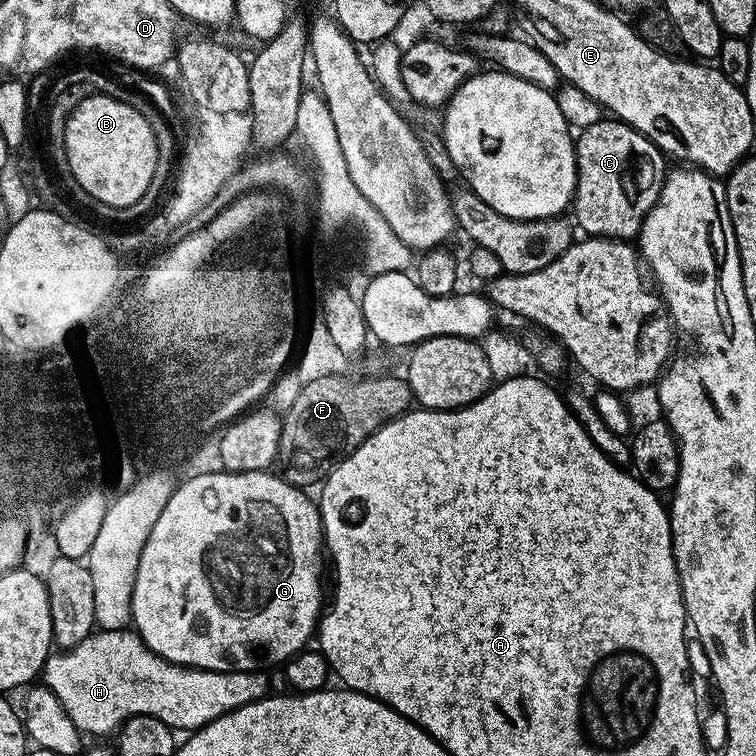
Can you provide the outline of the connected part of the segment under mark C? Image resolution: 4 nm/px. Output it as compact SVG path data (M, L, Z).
M601 118L600 121L598 121L598 123L595 124L594 126L590 126L589 128L583 129L583 131L581 131L579 133L579 135L577 135L575 137L574 143L576 145L576 195L572 197L572 203L570 205L570 208L571 208L571 211L573 213L576 211L576 220L577 221L575 220L575 223L578 225L578 228L579 228L578 223L580 223L580 228L581 228L582 231L584 231L584 232L581 232L581 233L587 234L589 237L592 237L592 238L603 238L603 239L606 239L606 240L622 240L622 241L625 241L625 242L631 241L633 238L639 237L640 228L644 224L644 216L656 204L656 199L658 198L658 194L660 193L660 184L654 182L654 184L650 185L649 188L648 188L647 182L644 181L644 180L640 180L640 171L643 170L644 164L650 163L651 160L656 160L658 158L661 159L662 153L661 153L660 149L657 148L656 145L651 144L647 140L647 138L642 135L641 132L636 131L636 129L632 128L629 124L625 124L623 120L617 120L615 118Z

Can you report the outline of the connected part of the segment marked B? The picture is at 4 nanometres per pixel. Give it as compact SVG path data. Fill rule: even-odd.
M101 94L88 95L68 116L65 150L82 189L112 207L138 202L146 194L150 178L154 178L154 166L158 166L156 135L143 111L124 100Z

